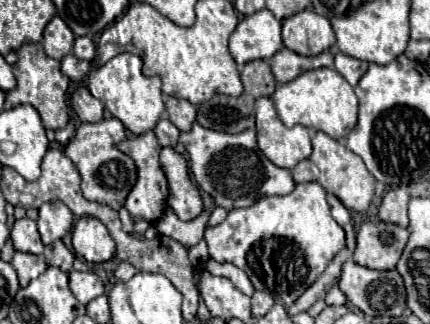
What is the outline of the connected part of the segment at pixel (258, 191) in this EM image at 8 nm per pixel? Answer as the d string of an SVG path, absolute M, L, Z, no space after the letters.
M198 122L190 132L180 134L180 142L186 146L190 156L190 170L196 184L212 196L214 204L226 210L252 206L264 196L284 196L294 188L290 170L274 166L256 144L256 130L244 130L240 134L220 134L202 128Z

